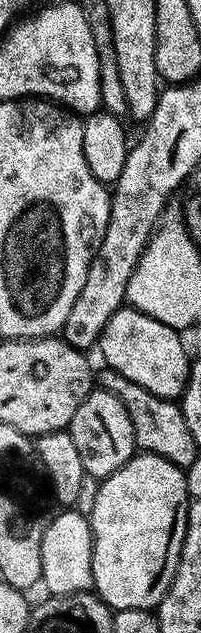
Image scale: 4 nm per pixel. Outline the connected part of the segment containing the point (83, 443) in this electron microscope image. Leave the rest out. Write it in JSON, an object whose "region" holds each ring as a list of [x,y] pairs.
{"region":[[[93,389],[86,401],[78,405],[78,413],[74,413],[66,430],[70,437],[74,437],[74,445],[78,448],[78,457],[82,457],[85,475],[93,475],[101,481],[122,469],[122,465],[129,463],[138,451],[134,425],[130,425],[130,413],[126,413],[126,405],[122,405],[117,395],[103,389]]]}

